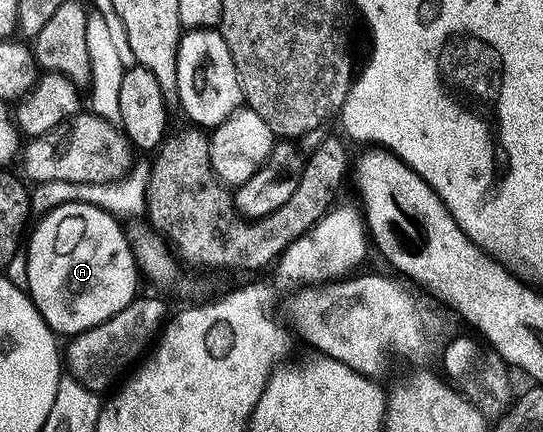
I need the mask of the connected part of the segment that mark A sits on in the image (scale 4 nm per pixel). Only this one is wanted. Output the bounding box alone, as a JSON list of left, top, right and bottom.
[24,203,140,336]

